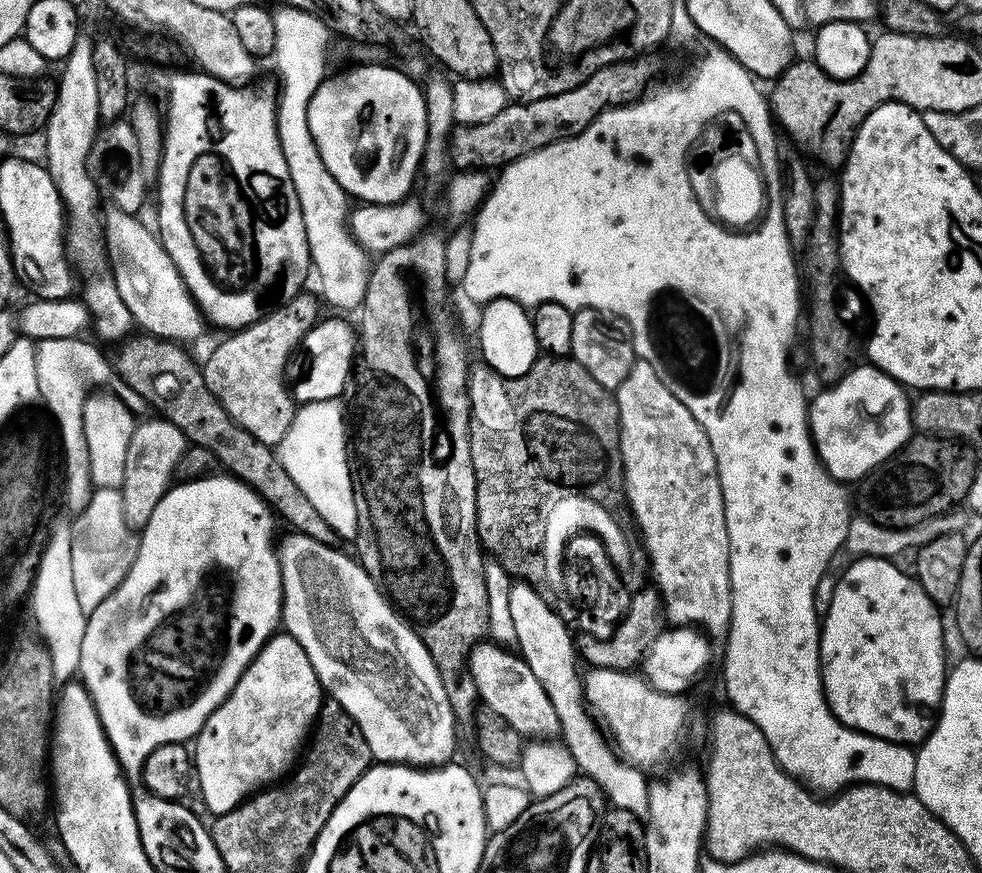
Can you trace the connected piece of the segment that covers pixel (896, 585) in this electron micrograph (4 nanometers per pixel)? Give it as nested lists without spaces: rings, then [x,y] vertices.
[[[861,556],[853,559],[853,564],[845,570],[844,573],[839,573],[836,589],[834,590],[834,602],[830,602],[830,610],[822,618],[822,627],[820,629],[820,680],[824,683],[824,697],[828,699],[828,705],[830,710],[837,716],[840,721],[847,726],[852,728],[855,732],[864,732],[867,736],[877,736],[880,740],[889,740],[895,744],[907,744],[909,746],[916,746],[923,741],[924,737],[928,735],[932,730],[932,725],[938,715],[938,709],[940,707],[940,700],[944,697],[944,681],[946,679],[946,665],[944,663],[943,654],[943,622],[941,620],[941,609],[938,607],[933,600],[926,594],[926,590],[922,590],[922,586],[917,582],[915,575],[903,572],[902,569],[888,558],[881,558],[879,556]]]

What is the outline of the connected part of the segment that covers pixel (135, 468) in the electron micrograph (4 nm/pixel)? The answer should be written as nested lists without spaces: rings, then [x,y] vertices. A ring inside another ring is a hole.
[[[163,418],[137,423],[131,435],[129,449],[126,450],[125,473],[121,484],[123,494],[123,514],[127,524],[134,530],[141,529],[154,512],[154,506],[161,501],[171,487],[177,460],[187,448],[183,432]]]

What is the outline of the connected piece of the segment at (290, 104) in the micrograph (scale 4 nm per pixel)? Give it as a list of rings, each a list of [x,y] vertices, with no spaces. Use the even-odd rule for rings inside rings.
[[[281,6],[280,9],[275,9],[272,12],[272,21],[275,46],[272,58],[273,61],[276,60],[282,82],[280,92],[278,91],[276,129],[291,181],[298,193],[299,205],[302,206],[311,265],[315,273],[316,270],[318,272],[325,300],[332,306],[354,312],[362,305],[372,262],[367,249],[361,247],[351,235],[348,225],[349,197],[322,162],[310,132],[308,118],[310,98],[314,96],[314,91],[328,72],[325,52],[332,39],[332,33],[326,24],[312,13],[297,8]]]

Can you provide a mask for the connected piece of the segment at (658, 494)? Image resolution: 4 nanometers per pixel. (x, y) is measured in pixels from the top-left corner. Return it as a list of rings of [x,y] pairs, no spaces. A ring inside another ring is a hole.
[[[637,359],[632,365],[630,374],[626,374],[626,382],[614,390],[614,399],[620,411],[620,459],[624,463],[624,499],[626,508],[632,511],[636,524],[640,527],[640,536],[644,539],[642,548],[648,553],[648,566],[650,580],[658,589],[662,601],[662,612],[667,623],[672,626],[695,626],[703,630],[709,637],[727,637],[729,628],[732,627],[732,587],[730,586],[730,534],[726,534],[726,510],[724,509],[724,495],[720,485],[720,475],[716,465],[716,455],[710,446],[710,438],[702,430],[702,426],[686,410],[683,401],[679,400],[675,391],[667,380],[650,366],[650,362]]]

